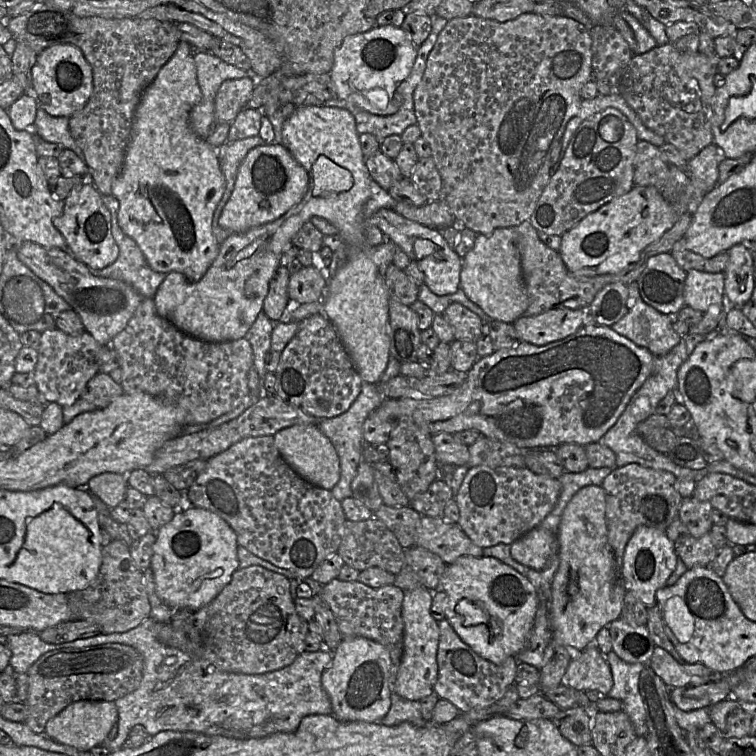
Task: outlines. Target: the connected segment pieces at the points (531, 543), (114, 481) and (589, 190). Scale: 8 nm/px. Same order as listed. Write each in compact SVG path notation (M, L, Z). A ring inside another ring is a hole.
M540 526L510 545L512 558L534 570L544 569L554 552L557 552L556 534Z
M104 472L92 477L87 486L89 491L110 508L124 501L128 488L128 474Z
M607 108L587 117L573 134L558 169L537 201L529 220L533 227L562 236L588 214L629 192L635 186L637 142L634 126L619 110Z

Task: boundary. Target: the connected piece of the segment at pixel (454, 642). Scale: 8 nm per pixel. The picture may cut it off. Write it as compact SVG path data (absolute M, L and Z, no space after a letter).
M446 619L438 622L437 650L438 678L433 691L440 699L454 704L460 713L488 707L500 700L507 689L516 683L517 657L510 656L501 664L494 664L475 653L453 630Z

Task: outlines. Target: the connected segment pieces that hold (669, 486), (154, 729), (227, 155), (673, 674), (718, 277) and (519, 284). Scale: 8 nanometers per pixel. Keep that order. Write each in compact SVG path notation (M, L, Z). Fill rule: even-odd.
M636 463L614 468L601 487L606 495L608 542L620 573L627 542L635 529L648 526L662 531L678 517L683 498L675 488L676 477L667 471L645 468Z
M151 617L145 619L137 627L123 633L99 634L86 639L77 639L61 644L44 642L33 631L7 636L7 648L12 656L9 664L17 673L27 673L29 668L44 654L64 648L84 648L107 643L120 643L132 646L143 658L143 675L139 687L133 692L114 701L117 711L118 732L111 741L105 741L109 751L122 748L128 739L130 730L137 724L145 727L148 734L154 736L161 731L192 731L205 735L221 735L237 739L262 738L277 732L294 732L303 717L313 714L332 714L332 705L324 690L321 677L323 671L330 665L332 652L322 648L316 652L302 652L288 666L262 674L241 674L217 669L214 665L199 657L192 657L186 652L167 646L158 640L158 630L165 623L159 623Z
M258 135L238 141L226 142L218 149L219 163L226 180L225 192L217 205L212 218L212 230L213 234L217 237L215 240L218 245L232 233L220 227L218 220L223 207L227 203L234 189L238 169L247 153L254 147L263 144L263 139Z
M658 646L654 648L648 665L669 688L687 685L693 678L702 678L711 673L721 673L702 664L680 663L668 651Z
M688 271L684 284L684 300L686 306L704 313L714 304L723 305L724 312L734 307L725 295L722 272Z
M497 228L489 234L477 234L473 248L462 259L460 288L466 296L493 320L514 323L528 305L517 234L513 228Z

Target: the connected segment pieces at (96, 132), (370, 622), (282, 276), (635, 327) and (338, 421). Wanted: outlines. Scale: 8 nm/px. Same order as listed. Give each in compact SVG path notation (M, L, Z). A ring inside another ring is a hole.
M35 4L34 7L29 11L22 15L16 17L8 17L5 20L5 24L7 29L11 32L13 38L17 41L23 42L27 44L36 54L39 54L44 49L56 45L56 44L72 44L78 47L85 59L92 67L93 71L93 91L91 96L89 97L85 106L78 112L76 112L72 117L69 118L69 130L74 138L77 145L82 150L83 160L85 164L89 168L90 176L93 180L93 184L97 188L97 190L102 195L111 195L112 194L112 183L115 178L119 175L123 168L123 164L125 161L125 156L127 152L127 147L130 141L132 126L135 116L136 108L141 100L142 94L145 89L153 82L156 78L157 74L161 70L161 68L170 60L170 58L175 54L181 38L180 32L177 28L177 23L179 22L169 22L169 21L160 21L157 19L139 19L139 18L103 18L98 16L93 17L79 17L69 12L65 12L60 8L53 7L48 4Z
M334 579L323 585L322 591L311 598L296 598L295 609L298 615L309 622L314 620L316 600L320 599L331 609L342 639L364 637L382 644L389 652L389 685L391 693L403 655L402 603L404 591L394 585L372 588L358 581L345 582Z
M279 265L270 280L262 312L273 322L280 321L289 302L289 277L290 272L287 268L284 265Z
M636 283L628 285L627 313L611 328L618 334L630 339L636 345L648 349L654 356L663 356L681 341L681 336L672 327L672 317L663 314L645 303L640 296Z
M363 382L361 393L345 413L334 418L319 420L318 426L321 432L332 442L339 456L340 479L331 492L340 502L351 497L351 483L359 463L363 460L363 424L369 414L380 407L384 400L377 384Z

